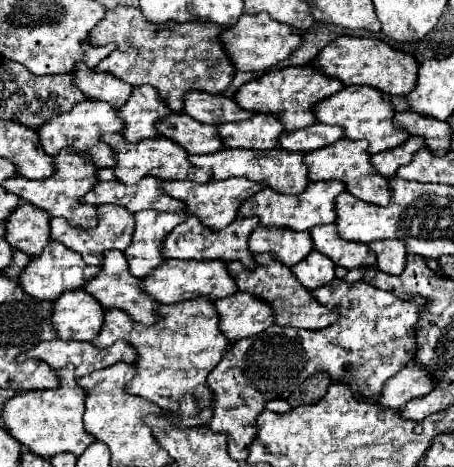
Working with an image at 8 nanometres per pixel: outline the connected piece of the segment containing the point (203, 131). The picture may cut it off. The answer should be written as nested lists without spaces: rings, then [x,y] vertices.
[[[173,113],[167,115],[167,119],[161,119],[155,129],[159,135],[179,143],[185,147],[189,155],[203,155],[203,153],[215,153],[223,149],[223,143],[219,139],[217,127],[215,125],[205,125],[197,123],[189,115]]]

